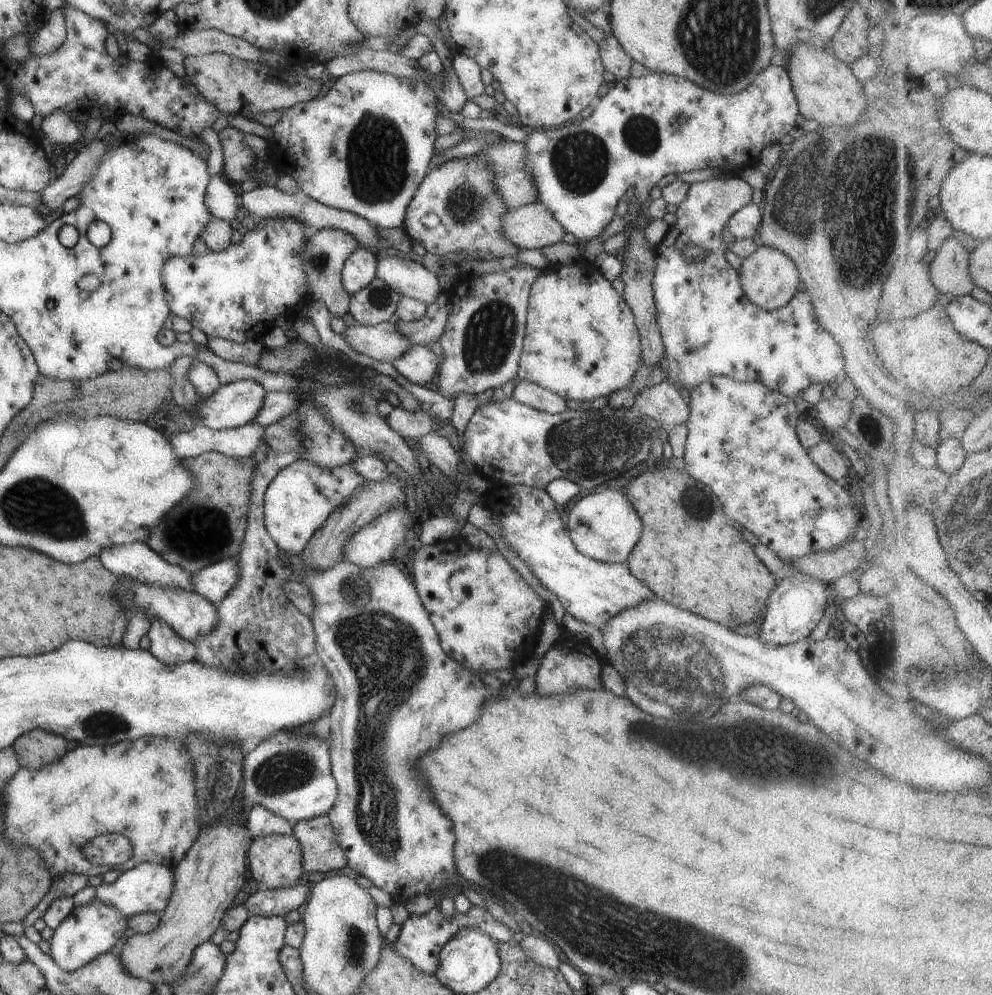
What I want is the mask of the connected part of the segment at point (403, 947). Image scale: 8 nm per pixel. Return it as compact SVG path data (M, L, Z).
M471 905L470 909L464 913L455 911L451 917L445 917L439 906L433 907L429 912L422 915L408 915L407 919L400 924L399 934L392 947L405 958L411 961L417 971L433 975L438 965L438 954L440 948L449 940L460 928L476 928L482 926L488 935L495 941L509 940L512 938L512 931L498 919L495 920L482 906Z

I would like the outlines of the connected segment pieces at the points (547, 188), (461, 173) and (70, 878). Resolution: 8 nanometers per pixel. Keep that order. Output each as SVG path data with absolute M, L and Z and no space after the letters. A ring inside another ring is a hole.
M770 65L759 71L753 82L742 91L732 95L722 95L701 88L699 85L681 78L680 76L668 75L665 73L647 73L644 77L628 77L625 79L617 79L614 84L610 85L610 89L599 98L597 106L593 112L585 120L577 122L577 124L569 123L561 127L528 129L527 138L523 143L523 152L525 152L525 168L529 172L530 183L535 186L537 192L536 202L539 203L547 212L553 216L553 219L569 234L581 242L587 242L599 237L605 227L613 218L614 209L618 200L622 198L627 188L635 186L634 196L642 206L646 200L649 190L657 185L660 178L667 176L669 173L678 175L681 172L689 172L689 170L699 170L704 168L739 168L754 167L758 161L758 156L763 147L771 143L781 143L785 134L795 133L798 129L797 124L798 104L793 94L790 78L785 68L781 66Z
M476 153L475 158L469 156L469 158L452 159L425 174L404 211L402 228L421 252L439 256L452 252L465 252L465 254L476 255L481 261L513 257L520 250L511 246L499 232L499 222L505 210L503 202L499 200L499 194L495 192L495 186L491 184L491 172L485 164L485 158Z
M63 873L52 879L47 892L39 899L39 902L22 918L23 928L33 925L34 921L43 916L48 904L57 897L72 897L77 890L87 886L85 875Z

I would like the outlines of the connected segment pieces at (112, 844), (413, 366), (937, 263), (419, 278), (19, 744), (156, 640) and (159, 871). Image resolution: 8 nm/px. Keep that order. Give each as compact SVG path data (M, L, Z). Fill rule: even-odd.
M117 833L94 836L80 848L82 855L93 865L119 866L132 855L130 840Z
M410 345L391 364L408 382L421 386L432 381L438 368L437 356L423 345Z
M954 233L931 256L930 275L941 293L955 298L973 292L976 284L970 273L970 254Z
M378 254L375 276L400 297L431 305L441 292L435 274L406 257Z
M41 729L20 734L12 747L20 766L29 770L55 762L67 750L66 740L62 736Z
M153 619L146 632L149 639L149 652L166 665L176 665L194 658L195 645L180 636L161 619Z
M137 863L127 869L111 883L101 883L94 888L94 896L101 903L108 904L126 917L137 913L159 913L166 907L173 886L173 868L157 863Z

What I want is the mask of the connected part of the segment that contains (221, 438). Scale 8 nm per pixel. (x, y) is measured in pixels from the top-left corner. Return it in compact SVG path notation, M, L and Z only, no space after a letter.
M248 423L236 428L209 430L195 424L188 431L165 436L178 459L192 458L214 451L231 458L246 458L259 446L265 427Z

